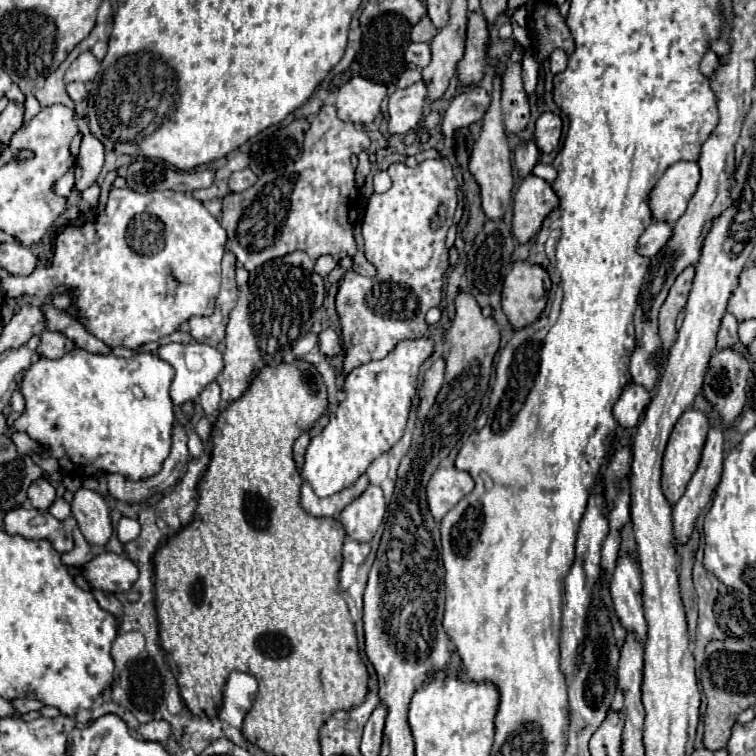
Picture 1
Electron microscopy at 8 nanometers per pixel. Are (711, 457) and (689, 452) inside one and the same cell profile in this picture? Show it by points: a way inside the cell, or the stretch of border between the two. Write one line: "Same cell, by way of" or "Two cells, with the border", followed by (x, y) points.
Two cells, with the border (673, 505), (680, 500), (699, 466), (706, 438), (711, 427)

